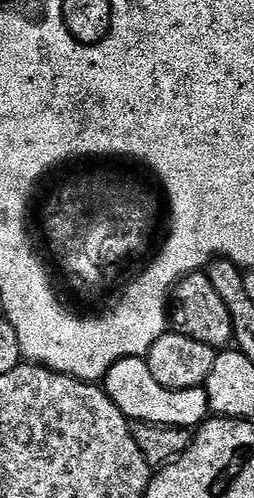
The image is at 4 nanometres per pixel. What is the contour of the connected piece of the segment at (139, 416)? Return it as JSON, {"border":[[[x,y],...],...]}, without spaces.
{"border":[[[142,356],[122,358],[110,366],[102,381],[104,393],[122,410],[129,421],[138,424],[157,424],[171,428],[187,428],[195,430],[209,419],[208,391],[203,386],[186,390],[170,390],[166,386],[158,386],[154,374],[150,374],[147,359]]]}

